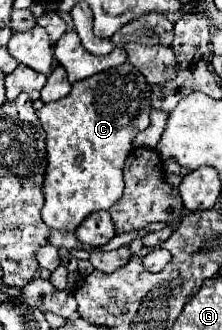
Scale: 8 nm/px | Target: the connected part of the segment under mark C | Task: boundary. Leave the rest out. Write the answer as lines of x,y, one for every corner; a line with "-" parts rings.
130,64
110,68
86,80
72,84
72,92
56,104
44,104
38,118
46,132
46,174
44,174
44,208
42,220
48,228
60,232
74,232
86,216
110,208
124,188
122,168
132,152
132,138
150,126
150,86
146,78

